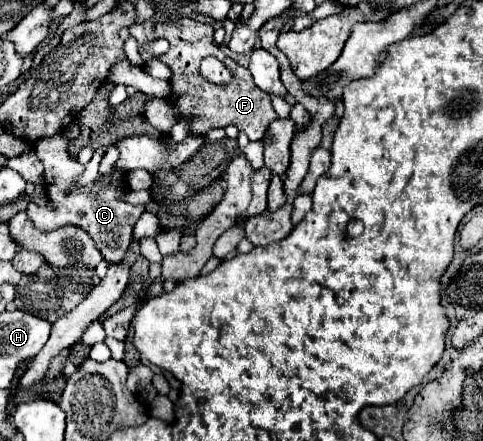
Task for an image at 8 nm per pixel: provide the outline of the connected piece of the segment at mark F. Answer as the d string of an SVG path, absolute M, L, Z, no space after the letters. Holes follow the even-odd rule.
M181 18L169 24L155 24L155 32L157 38L165 38L169 42L169 52L163 54L161 60L173 70L173 78L169 82L171 84L169 100L177 110L177 122L187 120L189 116L197 116L193 122L189 122L189 130L199 136L203 136L211 128L223 128L227 124L233 124L239 130L243 130L249 136L249 140L261 140L267 126L277 118L271 106L271 98L255 86L251 72L247 68L219 54L219 48L213 44L213 26L189 18ZM205 56L215 56L215 58L219 56L219 60L231 70L233 80L227 86L211 84L201 76L199 66Z

